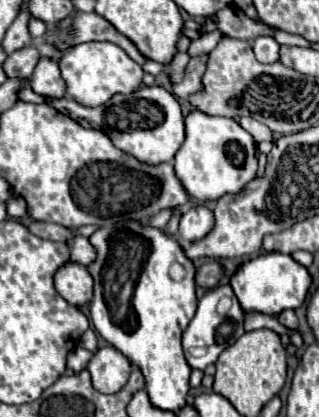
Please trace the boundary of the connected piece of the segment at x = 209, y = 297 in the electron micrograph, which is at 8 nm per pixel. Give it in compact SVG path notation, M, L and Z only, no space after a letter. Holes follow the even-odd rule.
M220 284L212 290L208 290L200 300L198 300L198 308L194 318L190 320L188 328L182 334L182 348L184 348L184 358L188 360L190 368L198 368L204 370L208 364L214 364L218 360L218 356L230 346L234 344L234 340L238 340L244 334L244 308L240 306L234 290L230 288L230 284ZM222 298L230 298L230 308L220 314L218 312L218 304Z

